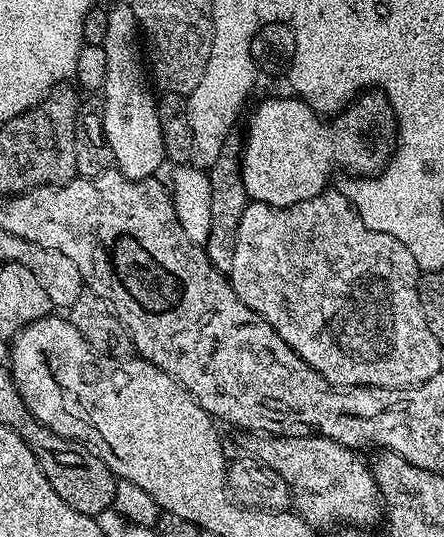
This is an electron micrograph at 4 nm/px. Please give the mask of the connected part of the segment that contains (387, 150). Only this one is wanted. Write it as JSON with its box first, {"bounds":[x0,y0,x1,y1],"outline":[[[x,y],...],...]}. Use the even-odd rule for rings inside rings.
{"bounds":[241,88,397,206],"outline":[[[372,88],[359,95],[354,99],[342,112],[334,115],[328,120],[324,115],[318,114],[316,110],[309,105],[308,102],[303,101],[298,96],[290,96],[291,98],[267,98],[255,110],[255,115],[251,118],[251,123],[247,126],[247,134],[245,133],[245,141],[241,151],[241,173],[243,175],[243,183],[245,184],[245,192],[248,199],[253,202],[260,202],[261,204],[269,204],[270,206],[292,206],[301,200],[309,200],[313,196],[322,194],[324,190],[328,189],[331,178],[331,173],[334,170],[343,170],[339,172],[346,172],[351,176],[374,176],[387,167],[387,163],[391,161],[397,141],[397,119],[393,108],[389,104],[389,100],[384,96],[383,91],[378,88]]]}

